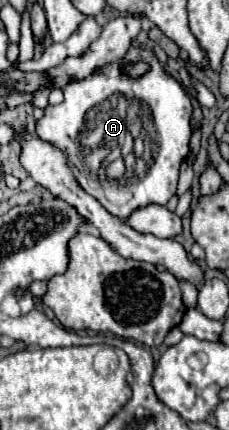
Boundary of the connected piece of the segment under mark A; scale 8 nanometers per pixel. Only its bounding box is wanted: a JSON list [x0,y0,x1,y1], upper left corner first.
[36,47,192,219]

